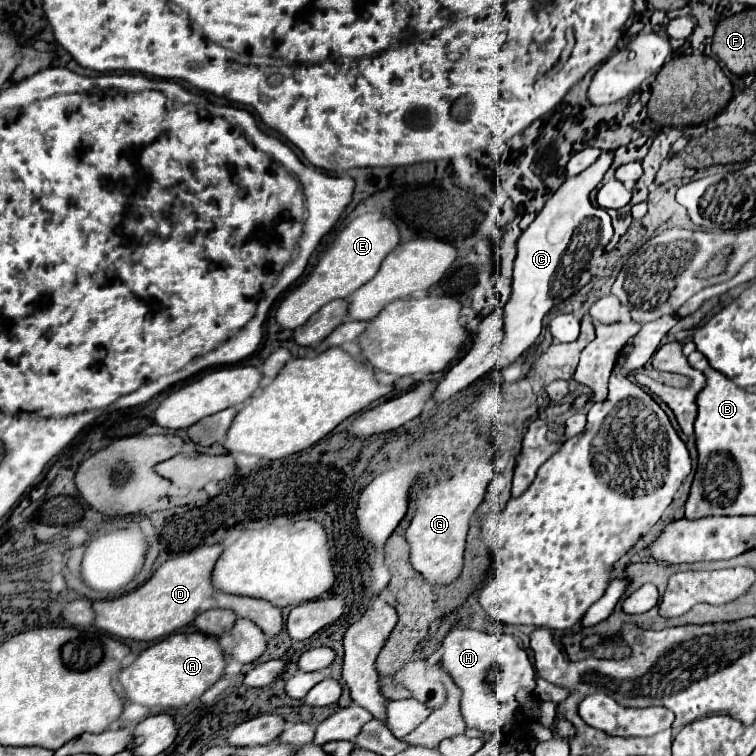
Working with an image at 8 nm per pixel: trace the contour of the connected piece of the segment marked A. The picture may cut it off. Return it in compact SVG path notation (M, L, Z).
M173 633L153 647L145 649L133 665L121 671L119 683L125 695L145 707L177 709L191 701L197 701L225 671L225 653L215 635L195 633Z

